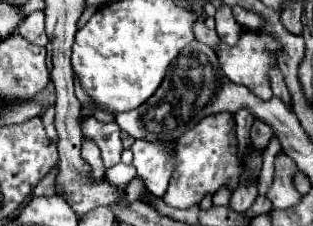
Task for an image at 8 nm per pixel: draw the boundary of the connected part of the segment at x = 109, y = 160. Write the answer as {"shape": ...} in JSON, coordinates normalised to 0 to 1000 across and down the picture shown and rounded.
{"shape":[[[268,518],[262,527],[262,588],[268,615],[300,624],[319,650],[332,739],[358,739],[383,721],[383,677],[390,677],[390,615],[383,615],[383,562],[358,544],[319,544],[300,518]]]}

